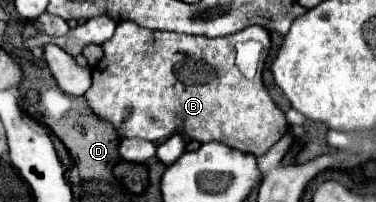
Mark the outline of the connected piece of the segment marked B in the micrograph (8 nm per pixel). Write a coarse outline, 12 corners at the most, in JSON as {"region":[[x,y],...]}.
{"region":[[117,23],[85,99],[127,139],[261,157],[287,133],[235,43]]}

